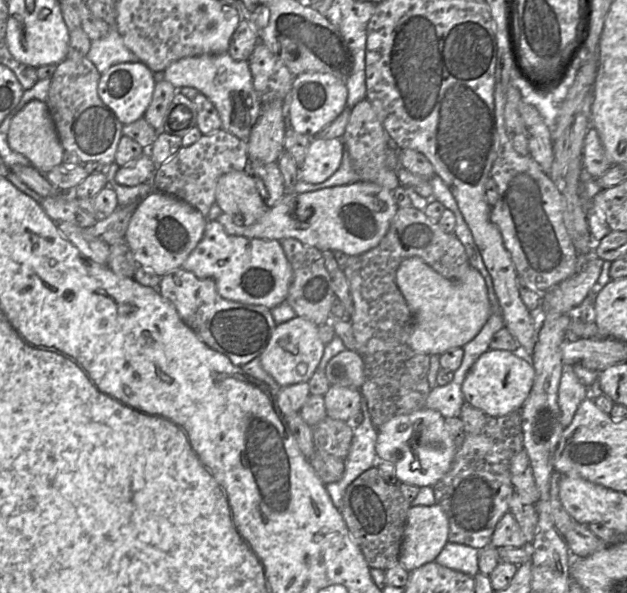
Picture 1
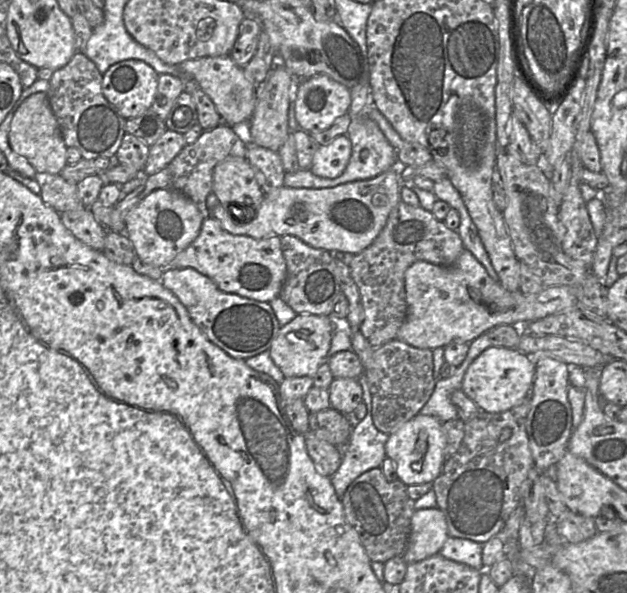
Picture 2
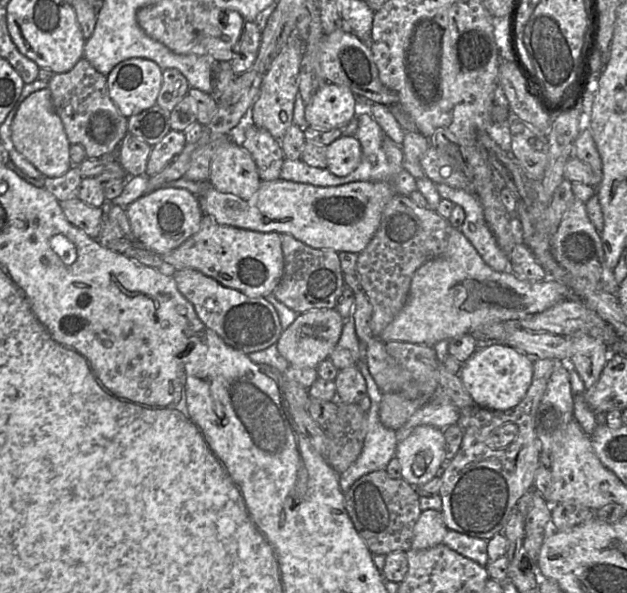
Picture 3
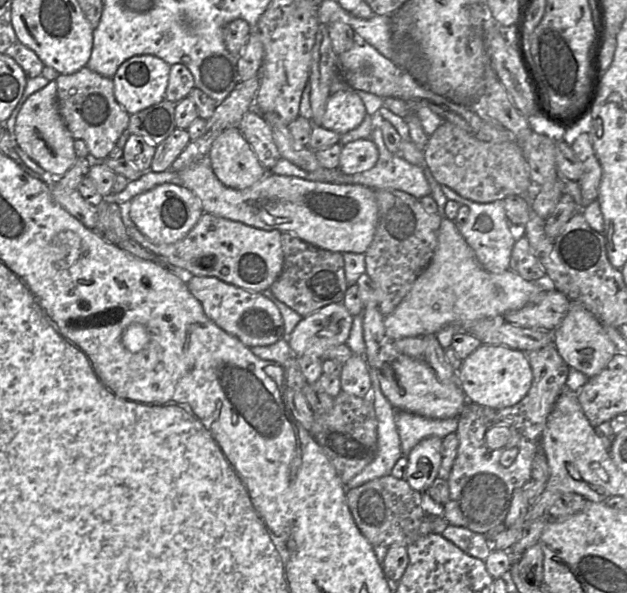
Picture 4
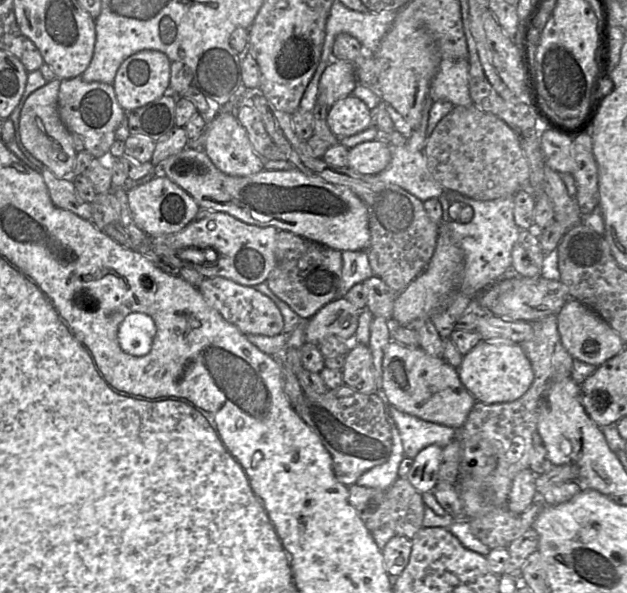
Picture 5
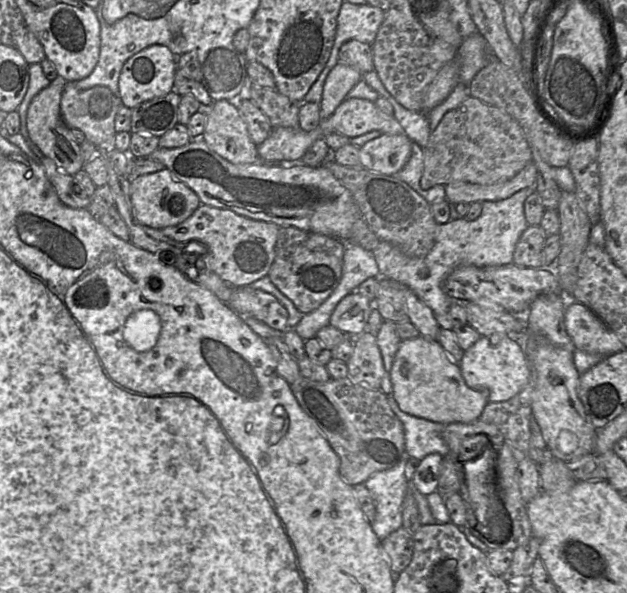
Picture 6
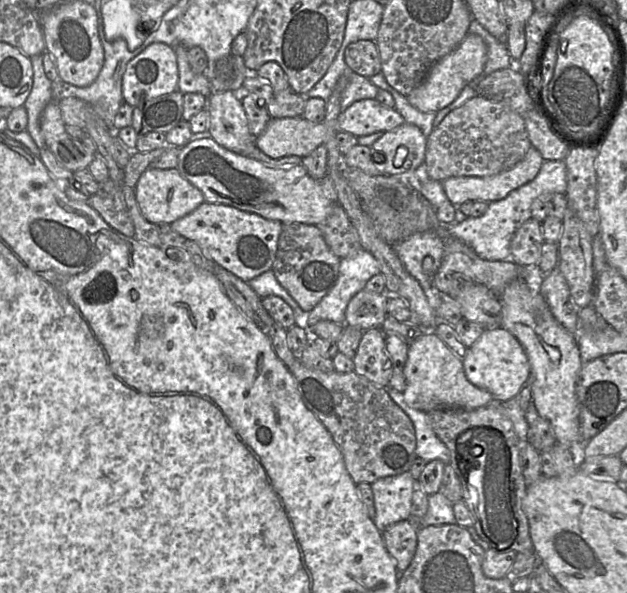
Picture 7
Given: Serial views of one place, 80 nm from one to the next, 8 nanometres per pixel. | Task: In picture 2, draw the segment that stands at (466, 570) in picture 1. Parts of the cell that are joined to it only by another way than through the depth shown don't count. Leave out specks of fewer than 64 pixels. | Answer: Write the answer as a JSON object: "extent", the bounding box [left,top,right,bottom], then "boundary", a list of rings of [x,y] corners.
{"extent":[439,536,484,572],"boundary":[[[448,536],[439,554],[448,560],[465,564],[475,570],[484,572],[482,546],[482,544],[469,539]]]}

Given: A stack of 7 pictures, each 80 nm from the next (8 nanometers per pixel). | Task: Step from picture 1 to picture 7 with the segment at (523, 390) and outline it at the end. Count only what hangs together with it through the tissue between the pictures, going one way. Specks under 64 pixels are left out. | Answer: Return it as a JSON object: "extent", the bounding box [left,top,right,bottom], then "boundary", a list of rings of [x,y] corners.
{"extent":[463,328,531,402],"boundary":[[[503,328],[485,330],[468,348],[463,358],[467,379],[476,387],[489,392],[496,401],[504,402],[516,396],[531,376],[531,368],[523,346]]]}

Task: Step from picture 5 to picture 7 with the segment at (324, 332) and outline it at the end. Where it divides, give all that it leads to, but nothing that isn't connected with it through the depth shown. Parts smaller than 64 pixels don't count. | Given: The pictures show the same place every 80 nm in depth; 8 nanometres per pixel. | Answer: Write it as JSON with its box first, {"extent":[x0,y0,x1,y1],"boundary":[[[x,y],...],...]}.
{"extent":[345,287,388,330],"boundary":[[[385,287],[385,293],[379,294],[367,290],[361,290],[358,293],[356,293],[351,300],[349,301],[346,312],[345,312],[345,325],[352,325],[359,327],[363,330],[368,330],[370,328],[380,328],[388,316],[387,313],[387,299],[388,299],[388,292],[386,291]]]}

